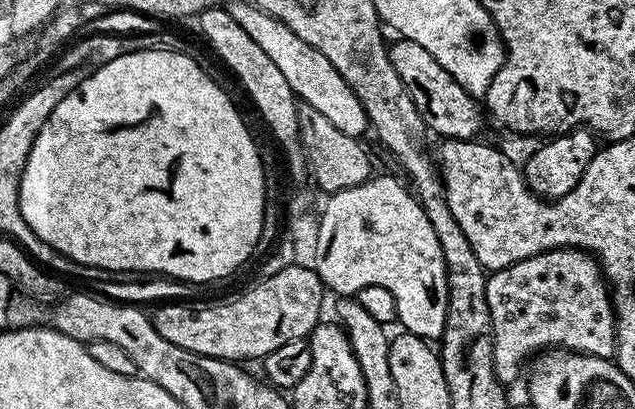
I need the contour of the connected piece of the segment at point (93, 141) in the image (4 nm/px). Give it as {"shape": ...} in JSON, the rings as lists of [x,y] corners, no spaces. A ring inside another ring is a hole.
{"shape":[[[136,51],[135,53],[127,53],[123,57],[115,57],[115,61],[107,61],[103,66],[90,70],[88,74],[86,74],[85,80],[80,83],[74,91],[67,93],[67,97],[63,97],[63,101],[59,101],[59,105],[55,105],[55,109],[51,109],[51,117],[47,117],[45,125],[43,129],[39,129],[39,133],[35,137],[35,145],[31,145],[31,153],[27,157],[27,165],[23,169],[21,188],[19,189],[19,205],[23,213],[23,219],[27,221],[27,225],[31,225],[35,237],[39,237],[39,241],[47,241],[47,245],[51,245],[52,248],[61,255],[65,255],[71,261],[75,261],[79,265],[98,267],[107,273],[113,273],[113,271],[152,273],[157,277],[168,277],[174,281],[184,281],[190,285],[196,285],[196,283],[213,283],[216,279],[225,279],[228,275],[235,274],[252,255],[255,255],[257,242],[259,241],[259,233],[263,233],[265,189],[267,186],[265,167],[261,164],[261,151],[257,148],[257,143],[253,140],[253,135],[249,132],[248,125],[241,120],[241,115],[237,112],[236,105],[229,100],[228,93],[225,92],[191,56],[189,56],[189,53],[185,51]]]}

